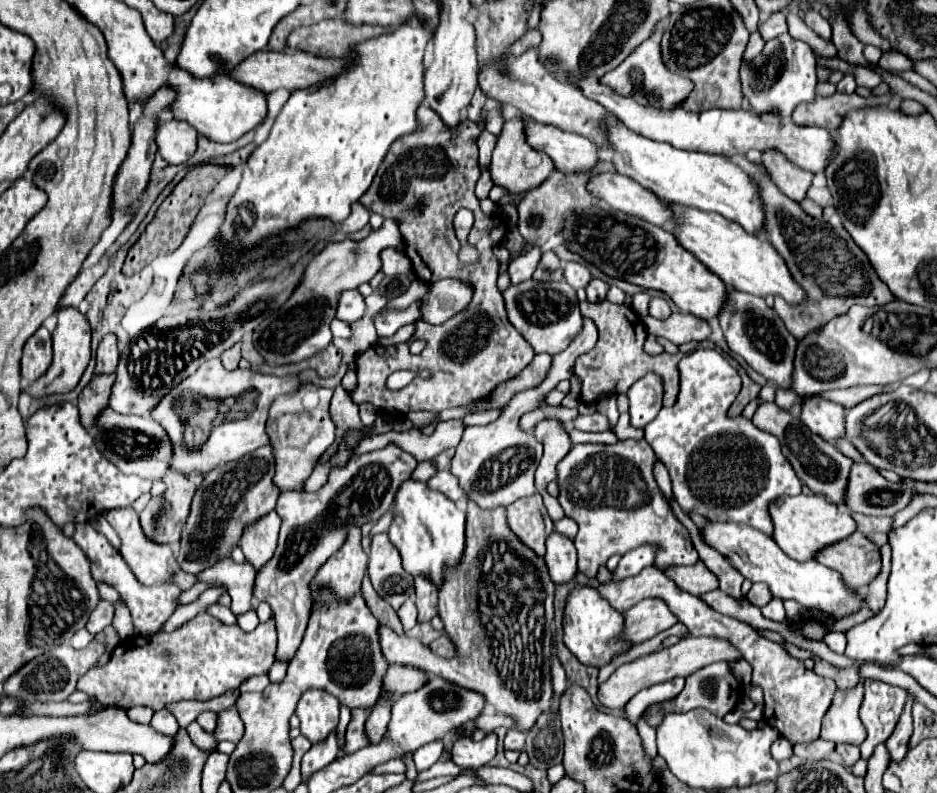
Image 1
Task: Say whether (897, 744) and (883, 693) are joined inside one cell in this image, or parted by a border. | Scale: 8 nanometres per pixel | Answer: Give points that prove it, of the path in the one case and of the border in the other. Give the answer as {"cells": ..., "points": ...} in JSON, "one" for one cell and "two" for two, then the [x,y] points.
{"cells":"two","points":[[885,744],[886,740],[892,735],[909,696]]}

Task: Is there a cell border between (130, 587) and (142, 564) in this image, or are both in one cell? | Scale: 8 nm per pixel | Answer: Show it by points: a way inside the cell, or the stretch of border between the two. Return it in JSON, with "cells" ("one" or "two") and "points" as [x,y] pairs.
{"cells":"two","points":[[119,549],[119,555],[122,556],[124,562],[128,564],[134,576],[142,584],[153,586],[159,583],[167,584],[173,582],[183,591]]}

